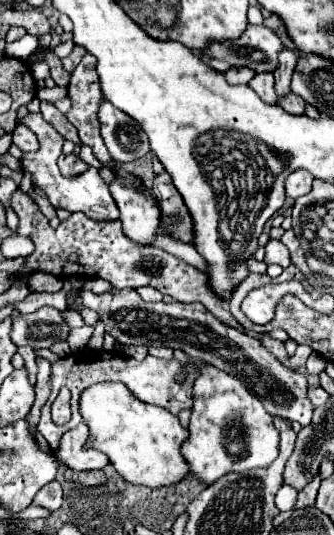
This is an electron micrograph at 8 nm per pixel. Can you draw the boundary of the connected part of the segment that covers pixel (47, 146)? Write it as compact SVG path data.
M29 112L21 120L21 124L31 128L39 138L39 150L31 152L31 154L27 154L27 152L23 154L21 170L25 174L31 174L31 182L43 194L47 194L53 208L65 208L69 212L85 212L89 218L95 218L95 220L117 220L119 218L119 208L115 206L115 200L109 194L107 184L103 182L103 178L99 176L99 172L95 168L89 168L83 174L69 176L69 178L61 176L61 172L57 168L57 156L61 154L61 148L63 148L63 136L49 122L43 120L41 112L37 112L37 114Z

